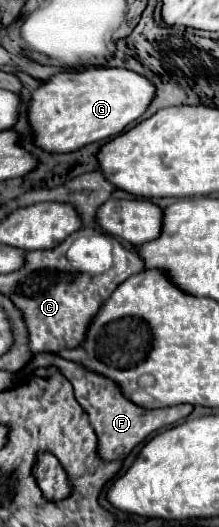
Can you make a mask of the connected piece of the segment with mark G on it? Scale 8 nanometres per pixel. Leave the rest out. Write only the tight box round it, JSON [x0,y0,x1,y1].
[28,68,154,154]

